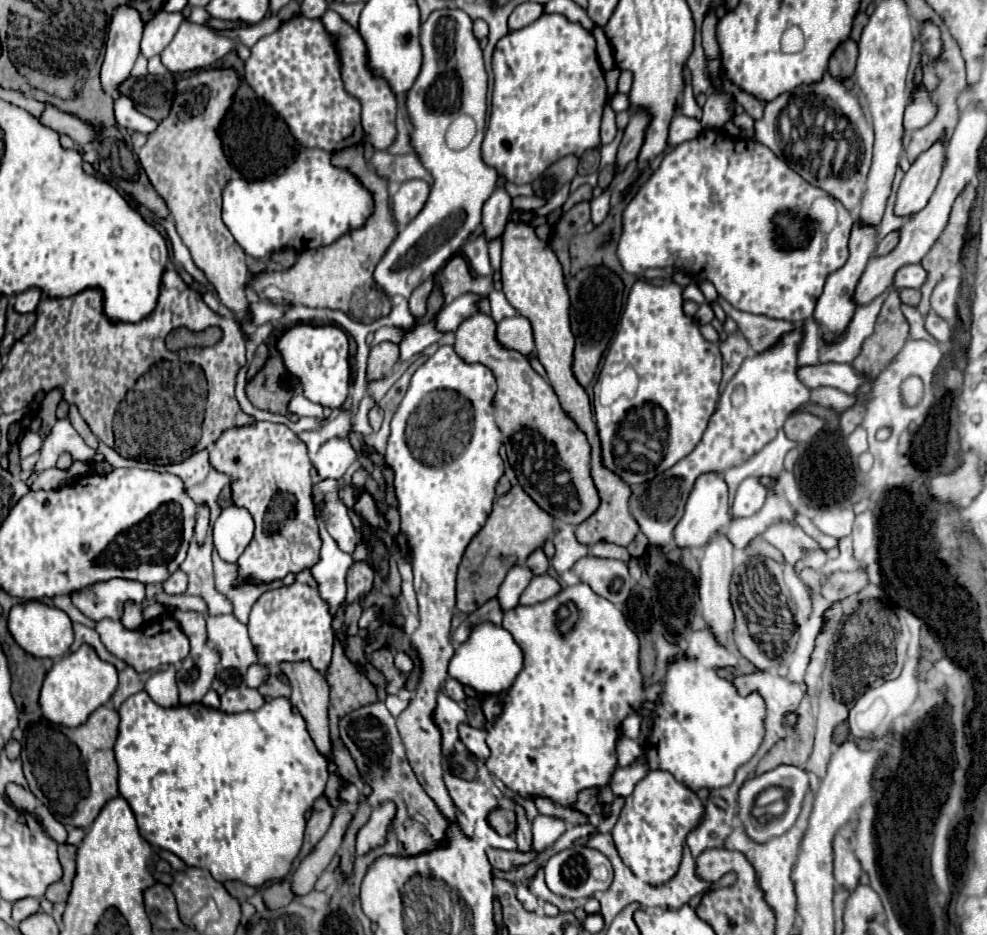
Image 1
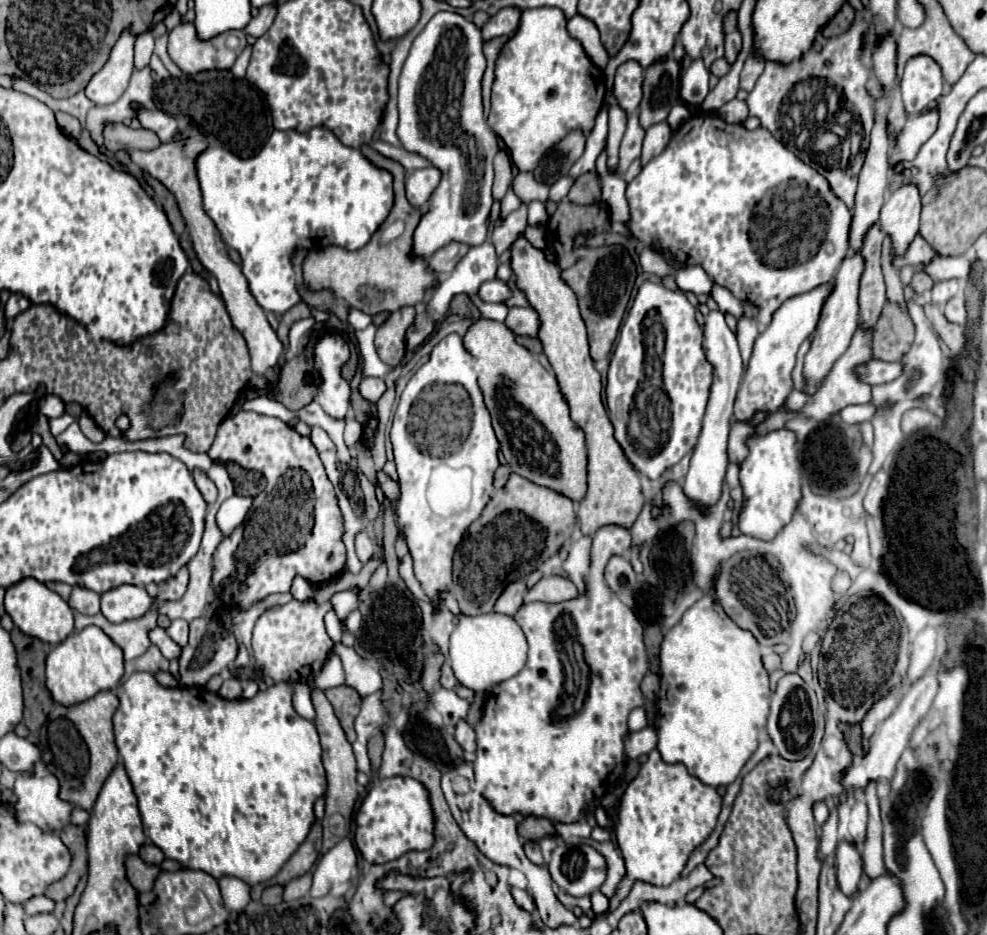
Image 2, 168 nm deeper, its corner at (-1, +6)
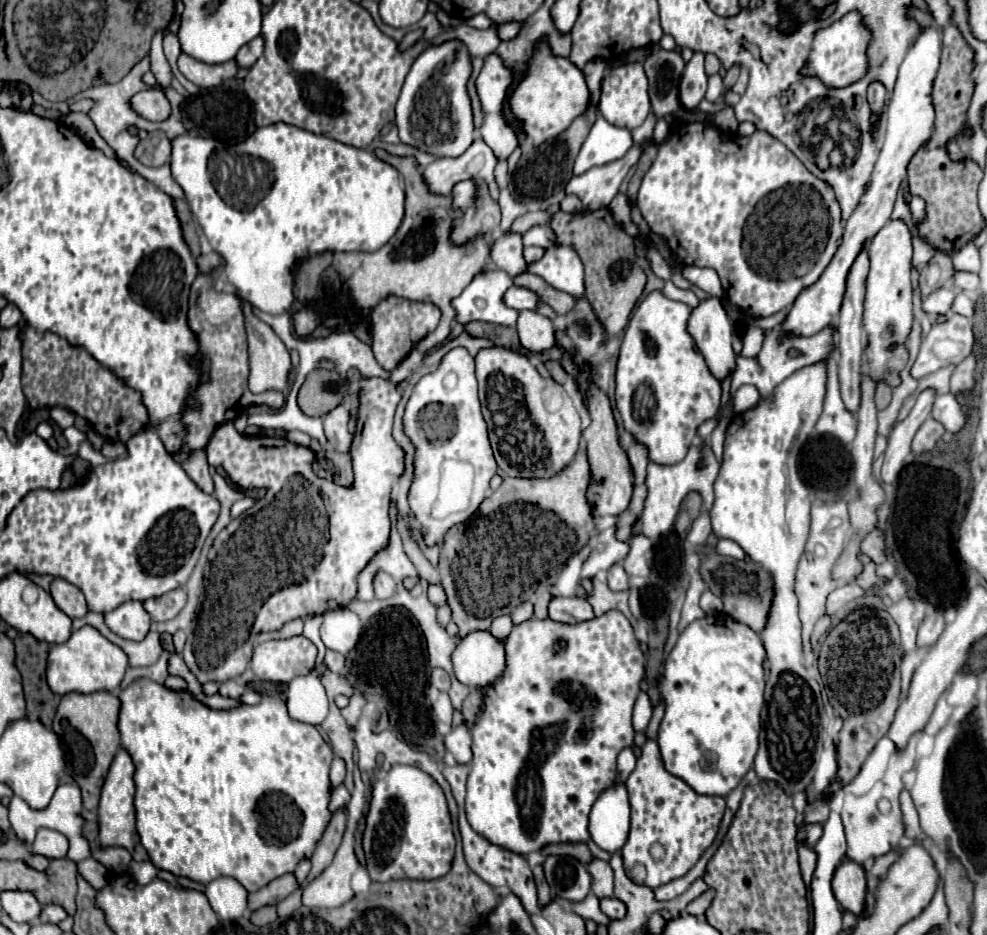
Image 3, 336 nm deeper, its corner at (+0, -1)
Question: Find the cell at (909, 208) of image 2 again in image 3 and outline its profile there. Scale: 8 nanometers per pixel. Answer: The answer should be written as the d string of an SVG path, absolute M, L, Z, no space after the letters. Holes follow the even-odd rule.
M888 221L868 247L870 271L866 277L866 299L864 299L864 319L862 327L866 333L864 363L868 375L876 383L884 381L892 387L900 385L900 371L906 367L908 349L904 347L912 329L912 233L902 221Z

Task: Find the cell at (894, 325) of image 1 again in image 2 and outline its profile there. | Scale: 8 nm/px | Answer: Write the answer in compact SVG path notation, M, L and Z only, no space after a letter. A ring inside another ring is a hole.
M885 302L885 308L875 324L873 350L881 360L901 360L911 348L915 336L913 320L897 302Z

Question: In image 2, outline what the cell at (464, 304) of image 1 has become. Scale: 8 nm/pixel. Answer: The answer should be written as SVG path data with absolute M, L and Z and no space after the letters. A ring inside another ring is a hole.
M489 280L489 282L481 284L479 296L485 302L505 302L511 296L511 292L509 292L509 288L507 288L505 282L501 282L501 280Z

